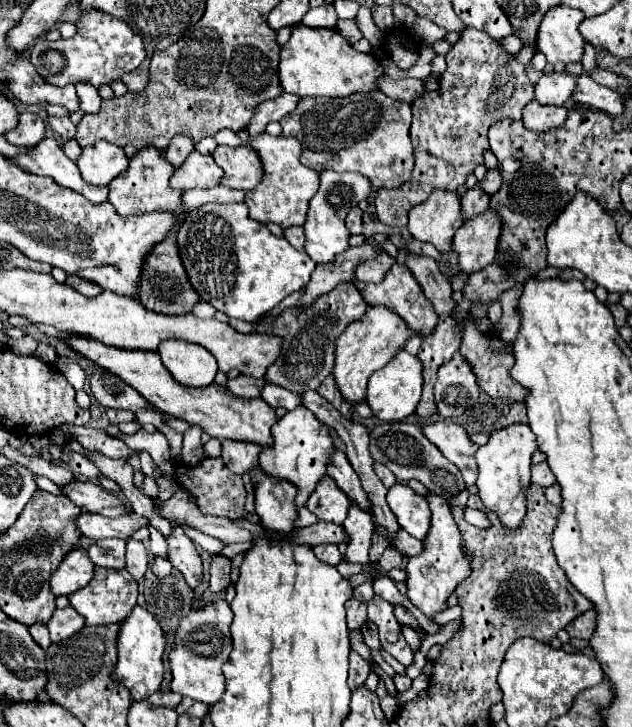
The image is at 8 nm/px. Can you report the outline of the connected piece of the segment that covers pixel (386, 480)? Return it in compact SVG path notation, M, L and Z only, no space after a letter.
M373 463L373 469L375 469L375 473L377 473L377 477L381 479L381 483L389 489L389 487L393 487L395 483L397 483L397 479L395 479L395 475L387 469L387 467L383 467L381 463Z

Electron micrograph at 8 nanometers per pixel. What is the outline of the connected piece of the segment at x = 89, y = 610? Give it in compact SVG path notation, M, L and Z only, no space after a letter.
M97 567L93 579L83 589L69 595L71 607L85 617L87 625L111 625L121 623L137 605L137 581L129 575L129 571L114 571Z

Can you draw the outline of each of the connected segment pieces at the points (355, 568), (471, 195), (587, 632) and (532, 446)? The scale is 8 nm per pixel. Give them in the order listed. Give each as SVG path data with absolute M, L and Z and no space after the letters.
M342 561L341 564L336 566L337 570L343 577L349 578L352 575L358 574L358 573L363 573L365 570L365 567L361 564L358 563L349 563Z
M475 185L473 189L467 189L467 193L461 197L461 207L463 207L463 217L471 219L489 207L489 195L481 191L479 185Z
M589 609L585 611L583 615L575 617L567 627L567 633L571 637L581 637L581 639L589 639L593 635L593 629L595 629L595 611Z
M513 423L505 429L493 431L489 435L487 445L479 447L477 451L477 465L479 465L479 497L483 499L487 509L493 509L505 527L515 529L521 525L525 517L525 491L531 485L531 455L537 451L535 435L525 423Z

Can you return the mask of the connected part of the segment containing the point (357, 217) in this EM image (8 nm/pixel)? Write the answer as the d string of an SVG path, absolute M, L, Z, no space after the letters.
M353 207L353 209L349 211L349 215L347 215L347 219L345 219L349 233L353 233L353 235L359 235L359 233L361 233L361 229L363 229L363 225L361 225L361 215L363 215L363 211L361 211L359 207Z

